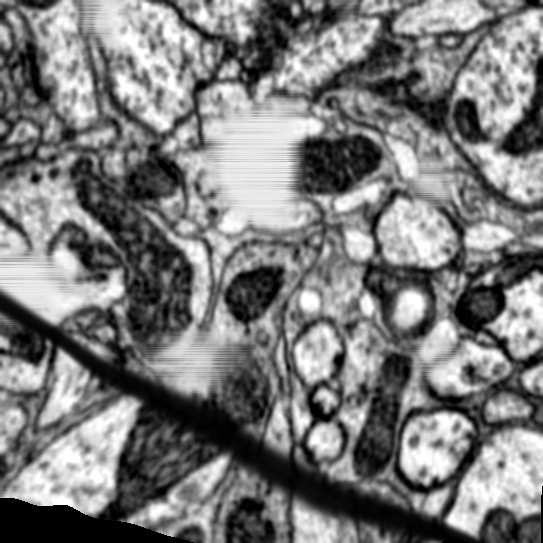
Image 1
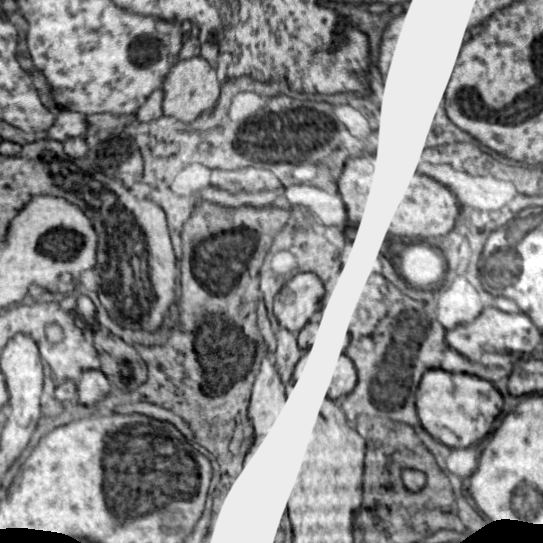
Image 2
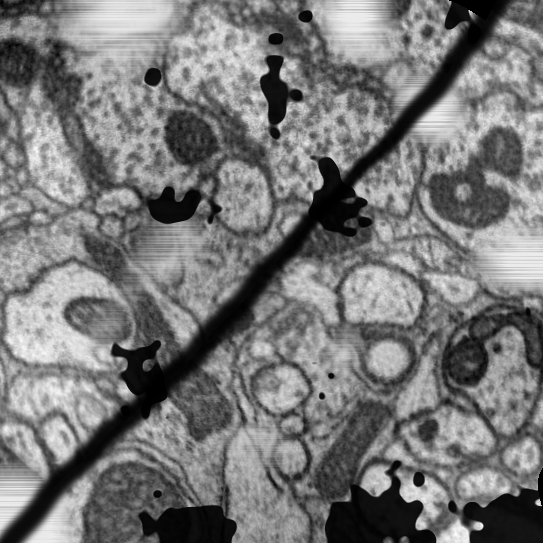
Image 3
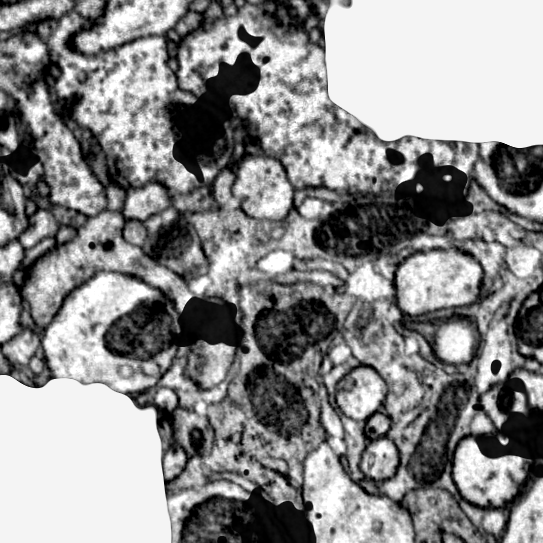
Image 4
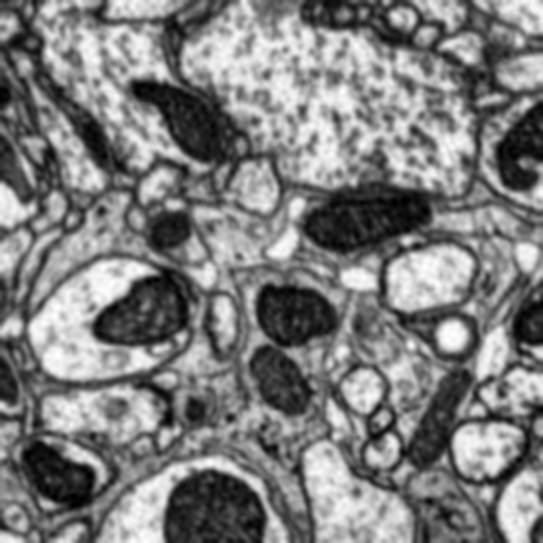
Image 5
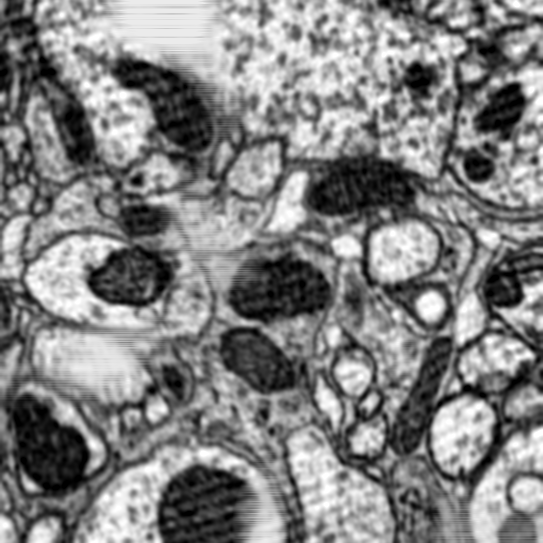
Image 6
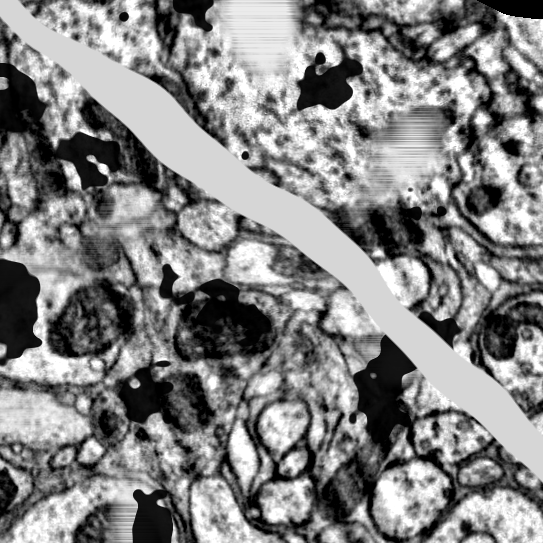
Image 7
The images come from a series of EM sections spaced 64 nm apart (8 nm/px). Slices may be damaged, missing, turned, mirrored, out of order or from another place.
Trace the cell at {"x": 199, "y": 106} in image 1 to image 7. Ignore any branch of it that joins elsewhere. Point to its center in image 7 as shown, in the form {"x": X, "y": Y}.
{"x": 208, "y": 225}

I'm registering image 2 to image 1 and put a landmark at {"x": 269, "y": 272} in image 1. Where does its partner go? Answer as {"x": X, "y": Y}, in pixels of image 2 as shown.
{"x": 234, "y": 242}

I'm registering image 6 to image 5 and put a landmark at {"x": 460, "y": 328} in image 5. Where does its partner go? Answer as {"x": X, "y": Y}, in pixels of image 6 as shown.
{"x": 437, "y": 299}

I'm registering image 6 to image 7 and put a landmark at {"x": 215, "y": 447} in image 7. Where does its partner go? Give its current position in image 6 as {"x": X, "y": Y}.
{"x": 300, "y": 398}

